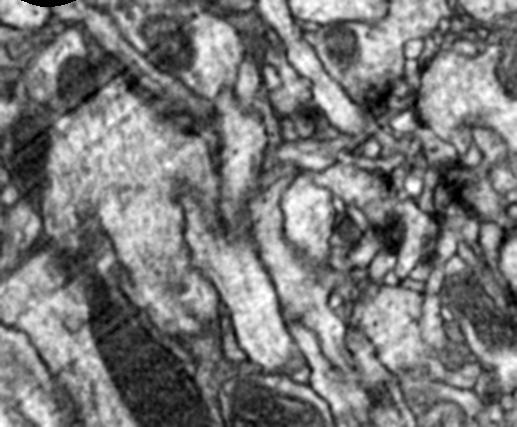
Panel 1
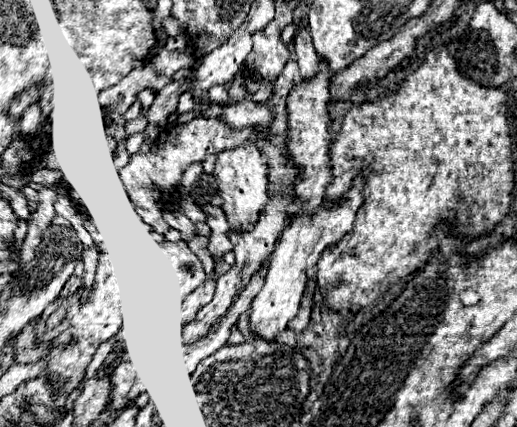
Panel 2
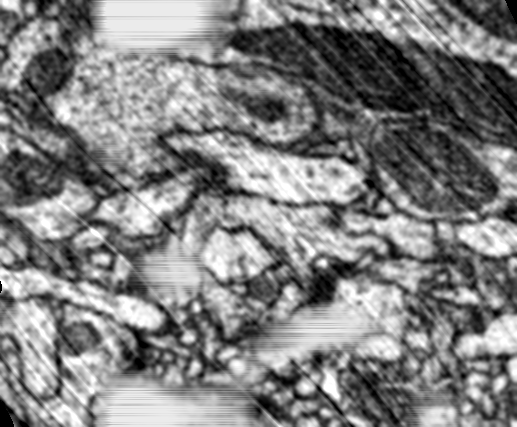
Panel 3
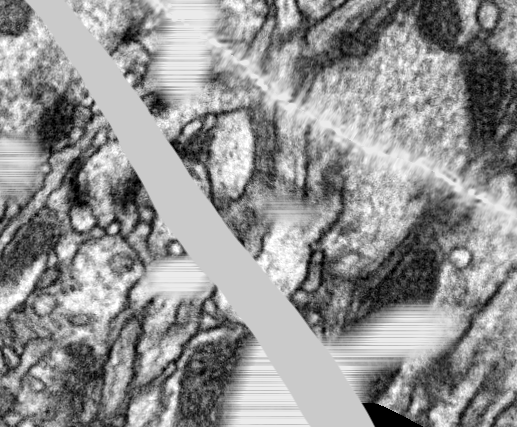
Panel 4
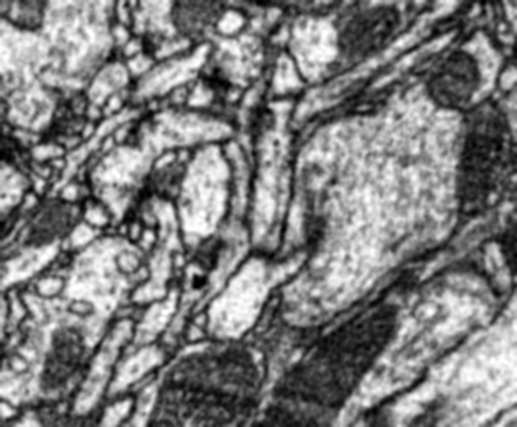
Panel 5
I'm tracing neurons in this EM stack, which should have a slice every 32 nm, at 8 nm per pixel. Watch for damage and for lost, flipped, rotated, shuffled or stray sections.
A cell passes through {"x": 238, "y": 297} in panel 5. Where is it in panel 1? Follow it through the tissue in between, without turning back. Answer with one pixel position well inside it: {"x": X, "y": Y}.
{"x": 235, "y": 270}

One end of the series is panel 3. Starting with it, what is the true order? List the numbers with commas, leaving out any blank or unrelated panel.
3, 1, 2, 4, 5

